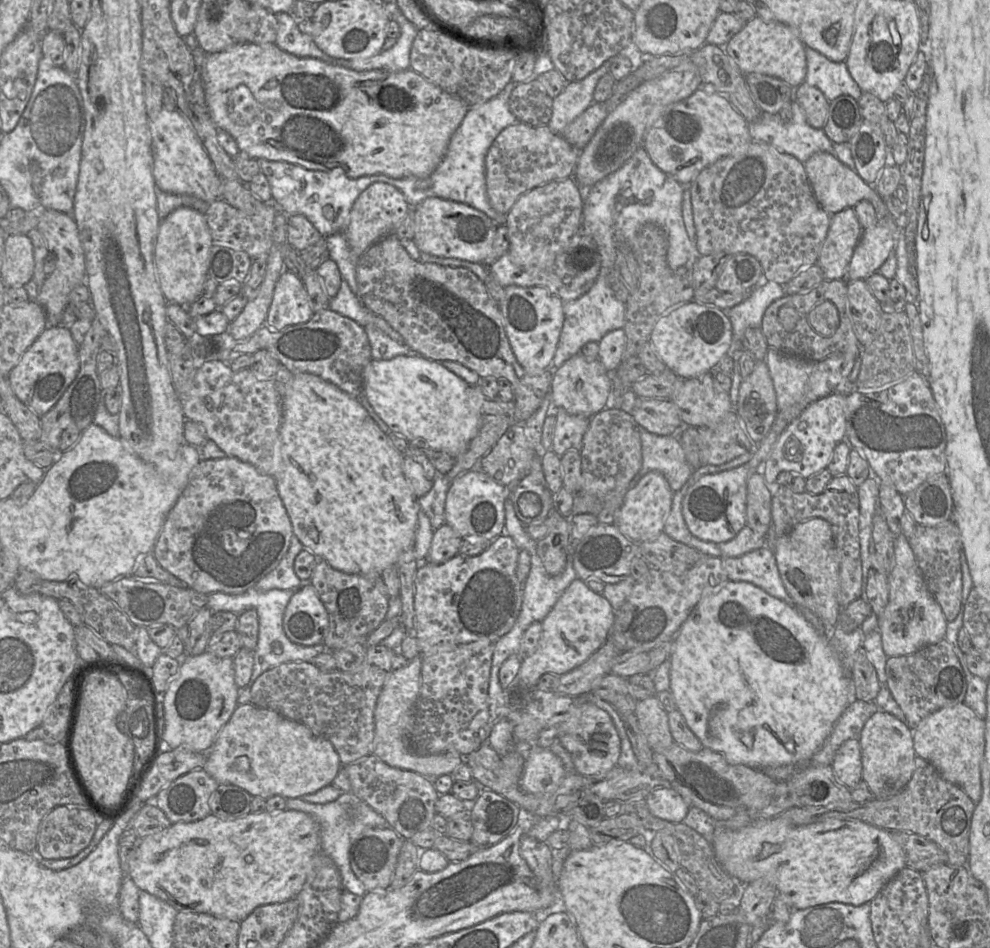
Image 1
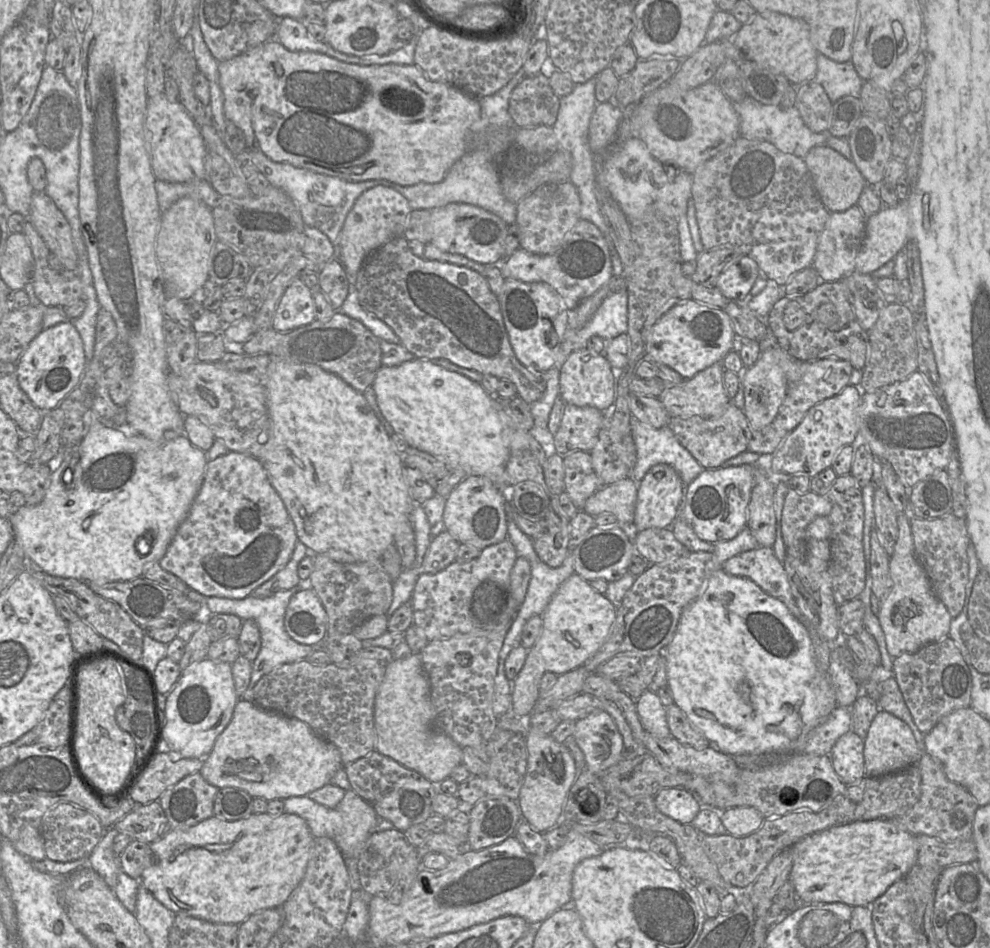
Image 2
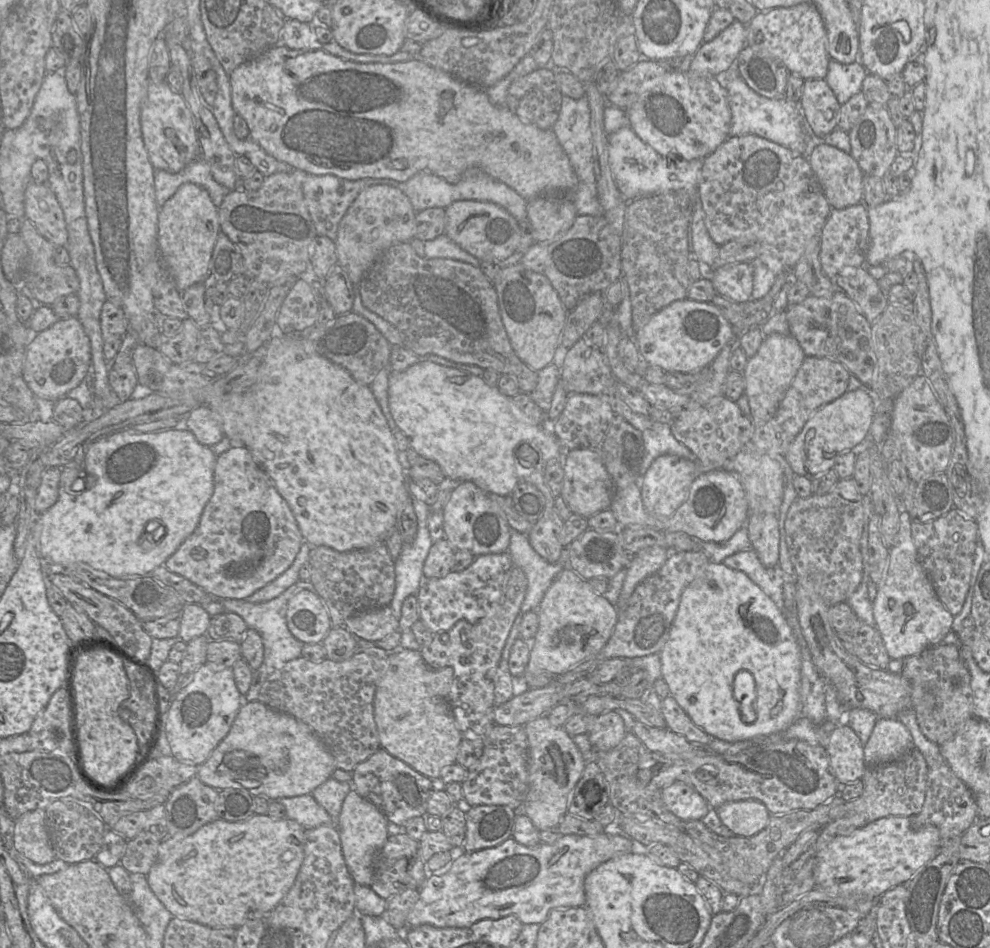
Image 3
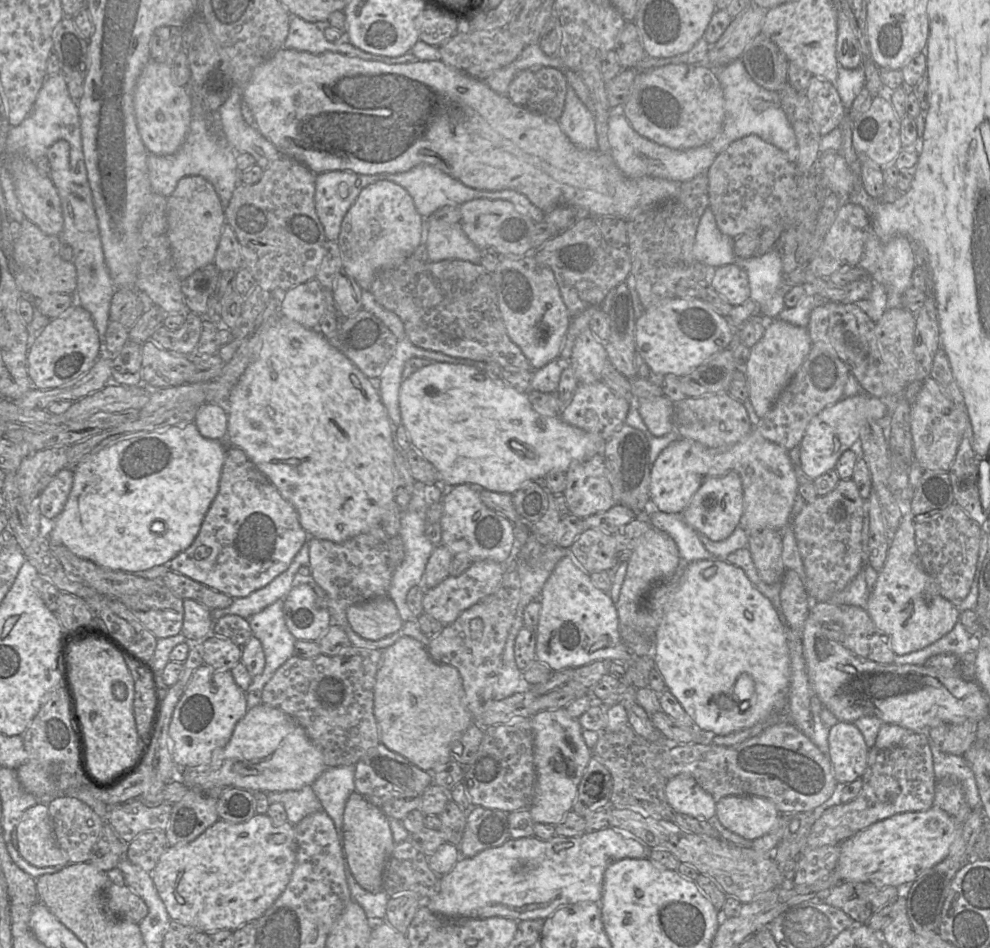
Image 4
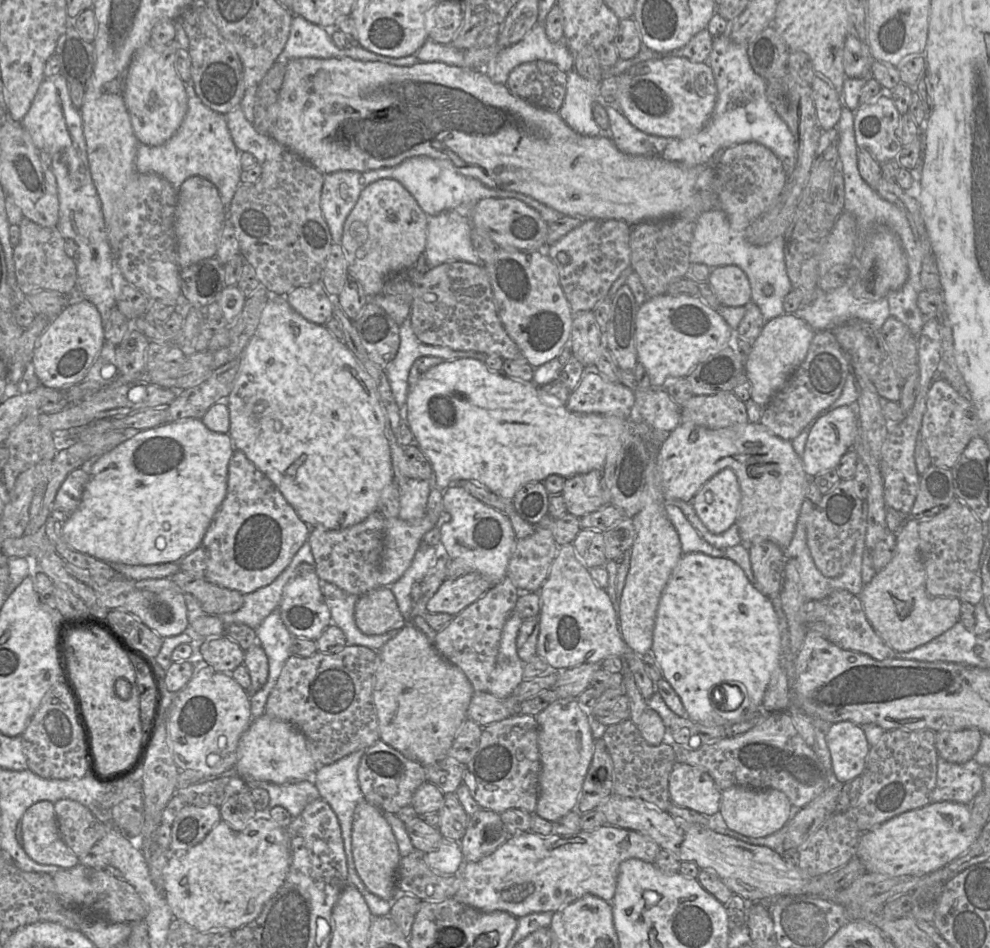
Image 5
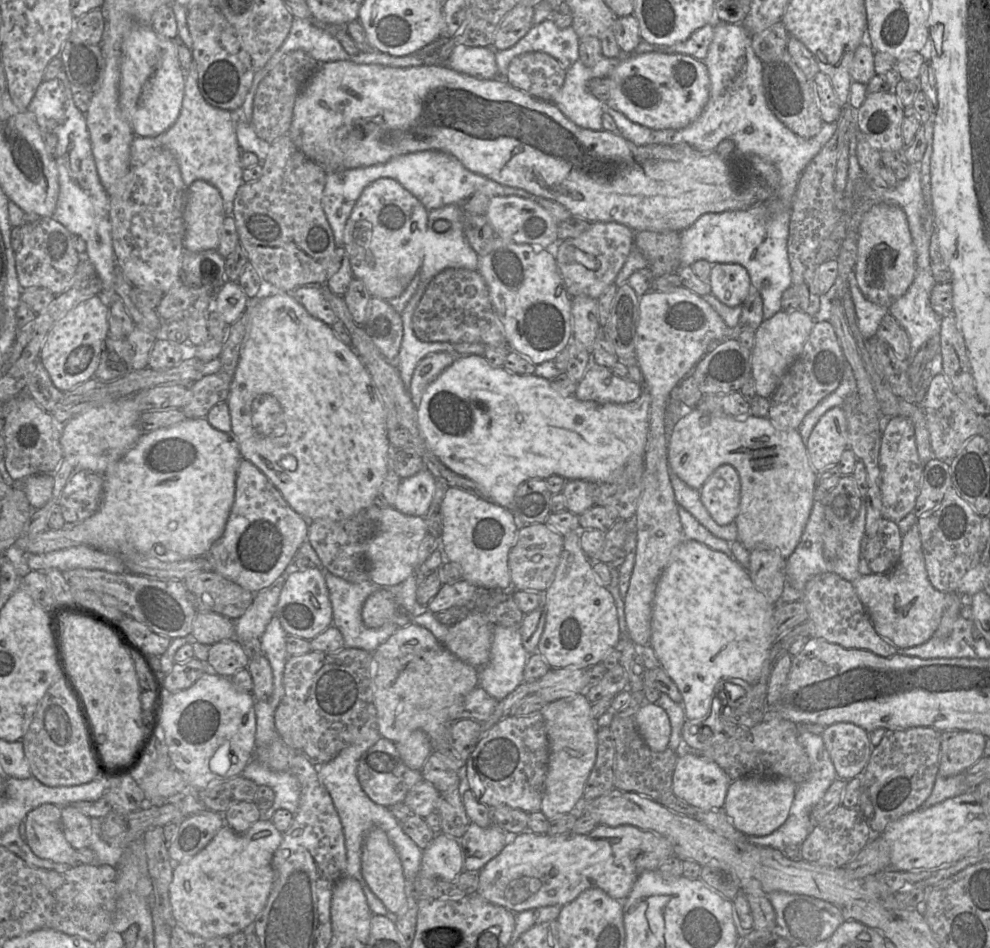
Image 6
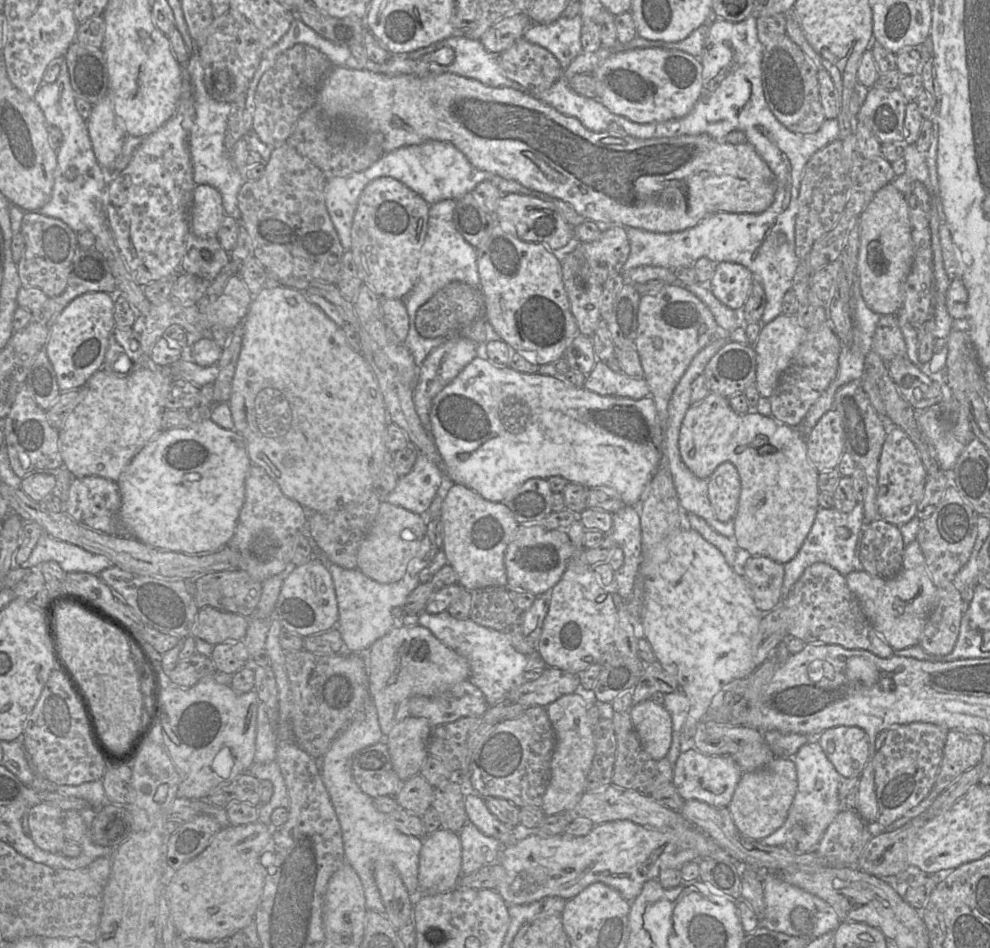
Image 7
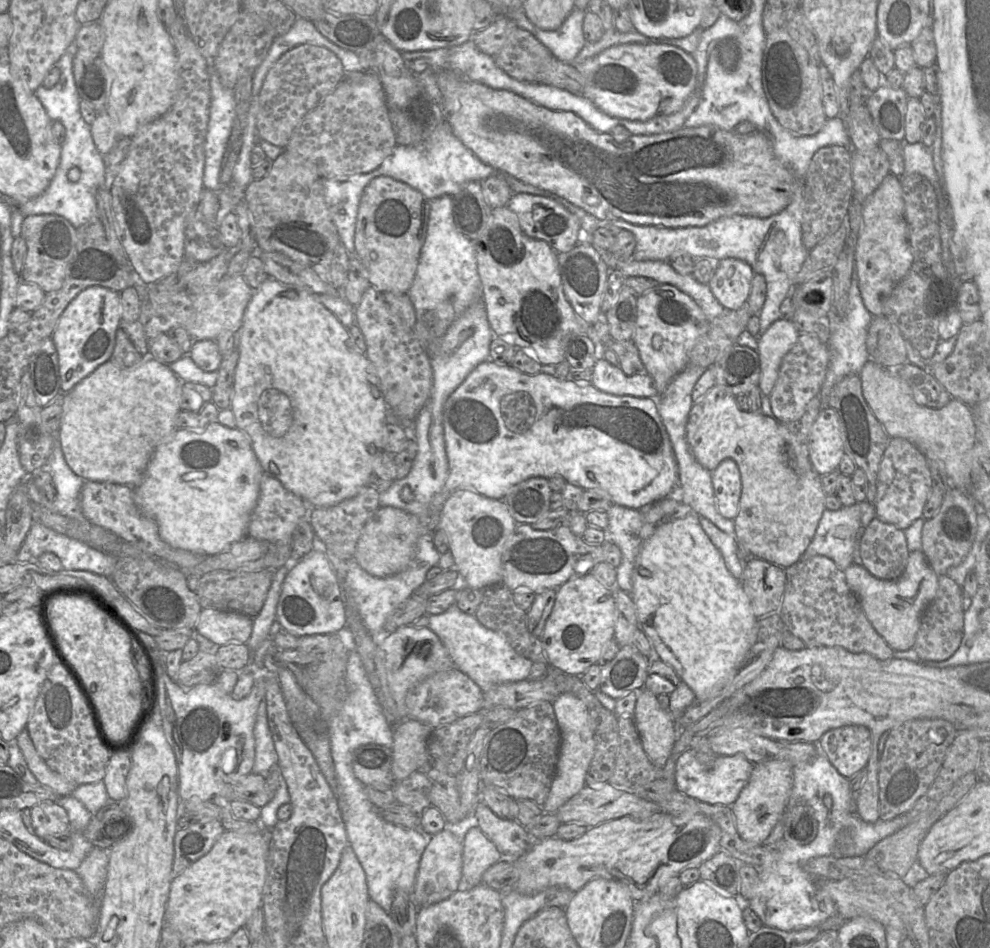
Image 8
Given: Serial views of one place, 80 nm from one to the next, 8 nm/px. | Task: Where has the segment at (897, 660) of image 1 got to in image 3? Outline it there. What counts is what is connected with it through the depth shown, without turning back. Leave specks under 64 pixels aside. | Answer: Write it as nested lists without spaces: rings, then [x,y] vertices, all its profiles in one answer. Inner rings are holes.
[[[940,643],[902,660],[900,673],[911,686],[911,709],[922,733],[939,746],[956,733],[960,725],[974,716],[971,675],[954,643]]]

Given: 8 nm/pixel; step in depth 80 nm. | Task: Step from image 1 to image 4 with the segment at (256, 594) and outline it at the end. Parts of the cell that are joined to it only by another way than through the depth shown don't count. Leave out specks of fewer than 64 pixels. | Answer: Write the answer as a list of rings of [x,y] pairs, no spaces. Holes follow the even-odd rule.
[[[279,599],[247,619],[253,635],[262,644],[265,655],[263,672],[252,678],[246,691],[248,709],[262,703],[264,686],[275,672],[294,656],[296,639],[289,631],[284,616],[284,600]]]

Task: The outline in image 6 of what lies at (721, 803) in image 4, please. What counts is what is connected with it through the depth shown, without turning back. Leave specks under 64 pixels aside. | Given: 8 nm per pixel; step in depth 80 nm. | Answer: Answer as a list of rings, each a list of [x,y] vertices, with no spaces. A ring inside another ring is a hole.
[[[747,776],[731,781],[723,811],[734,827],[746,836],[765,836],[778,829],[787,819],[796,784],[786,777]]]

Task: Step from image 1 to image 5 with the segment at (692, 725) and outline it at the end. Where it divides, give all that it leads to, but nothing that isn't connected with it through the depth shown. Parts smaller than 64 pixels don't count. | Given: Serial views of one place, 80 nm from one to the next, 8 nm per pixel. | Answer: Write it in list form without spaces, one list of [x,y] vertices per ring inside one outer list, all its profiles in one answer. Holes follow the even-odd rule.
[[[700,552],[683,554],[678,565],[672,572],[660,598],[653,632],[652,654],[661,669],[662,676],[669,682],[681,699],[686,711],[686,716],[690,720],[707,726],[720,725],[730,727],[734,724],[751,719],[750,717],[752,715],[760,715],[762,713],[762,702],[765,691],[773,672],[781,665],[781,632],[777,613],[770,599],[754,587],[746,577],[742,568],[734,561],[726,557],[712,557]],[[724,683],[735,686],[739,685],[743,692],[743,701],[736,710],[723,711],[713,703],[717,688]]]

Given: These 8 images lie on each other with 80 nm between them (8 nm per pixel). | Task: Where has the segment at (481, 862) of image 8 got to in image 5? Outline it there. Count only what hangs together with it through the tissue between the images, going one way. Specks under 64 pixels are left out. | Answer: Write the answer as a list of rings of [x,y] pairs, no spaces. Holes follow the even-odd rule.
[[[478,810],[469,817],[465,835],[459,841],[464,862],[477,862],[490,855],[509,836],[499,813]]]

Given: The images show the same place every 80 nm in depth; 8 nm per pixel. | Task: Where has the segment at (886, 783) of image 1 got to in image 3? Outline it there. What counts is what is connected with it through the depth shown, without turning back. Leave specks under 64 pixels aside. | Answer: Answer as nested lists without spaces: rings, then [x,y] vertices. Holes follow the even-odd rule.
[[[878,718],[869,740],[864,744],[866,767],[895,761],[911,748],[912,735],[900,720]]]

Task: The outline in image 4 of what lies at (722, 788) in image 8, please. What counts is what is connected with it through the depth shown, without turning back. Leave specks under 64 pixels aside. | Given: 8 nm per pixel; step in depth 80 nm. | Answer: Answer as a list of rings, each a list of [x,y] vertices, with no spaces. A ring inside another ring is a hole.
[[[677,775],[666,782],[665,797],[674,812],[708,820],[716,813],[716,801],[690,775]]]

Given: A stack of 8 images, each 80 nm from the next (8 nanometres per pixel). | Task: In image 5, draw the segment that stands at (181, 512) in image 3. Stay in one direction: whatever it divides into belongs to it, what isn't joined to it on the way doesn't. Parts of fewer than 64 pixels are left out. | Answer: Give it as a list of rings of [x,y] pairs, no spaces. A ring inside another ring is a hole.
[[[197,418],[180,419],[175,422],[166,422],[155,428],[141,430],[138,434],[98,457],[90,465],[88,469],[89,480],[84,487],[80,505],[63,523],[63,537],[66,543],[75,551],[88,554],[107,563],[153,565],[179,562],[184,556],[194,551],[200,545],[209,525],[226,496],[228,464],[235,449],[229,433],[211,431],[204,425],[201,419]]]

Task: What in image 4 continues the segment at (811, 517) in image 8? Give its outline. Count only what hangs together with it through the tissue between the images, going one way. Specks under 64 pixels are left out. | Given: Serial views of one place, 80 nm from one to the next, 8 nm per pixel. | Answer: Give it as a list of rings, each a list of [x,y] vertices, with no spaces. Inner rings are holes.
[[[754,429],[739,443],[730,447],[709,448],[691,439],[679,438],[667,446],[654,462],[650,473],[650,500],[665,513],[682,513],[700,486],[711,477],[719,477],[735,471],[742,481],[744,512],[740,526],[749,534],[766,528],[780,531],[789,521],[798,494],[797,474],[792,466],[789,451],[764,439]]]

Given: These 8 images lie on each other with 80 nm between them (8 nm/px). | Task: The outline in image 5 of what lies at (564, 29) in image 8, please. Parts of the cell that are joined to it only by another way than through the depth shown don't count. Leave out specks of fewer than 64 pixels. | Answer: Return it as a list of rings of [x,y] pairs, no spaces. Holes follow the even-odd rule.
[[[543,23],[534,28],[518,43],[502,48],[487,64],[485,73],[497,84],[506,84],[511,71],[527,62],[541,60],[555,64],[568,74],[574,68],[573,54],[564,37],[558,42],[551,42]]]

